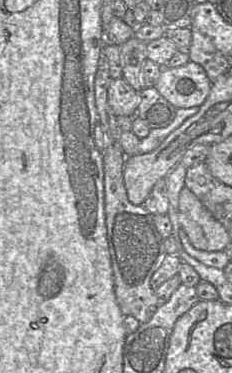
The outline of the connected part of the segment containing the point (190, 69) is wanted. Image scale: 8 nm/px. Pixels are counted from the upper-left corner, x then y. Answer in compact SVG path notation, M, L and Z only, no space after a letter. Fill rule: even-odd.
M189 61L176 68L162 67L154 87L175 108L191 108L205 102L211 81L199 64Z

